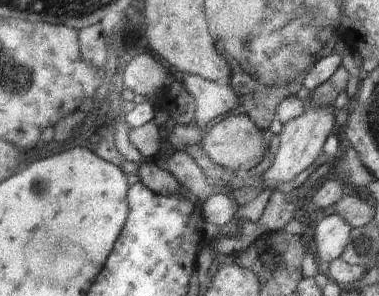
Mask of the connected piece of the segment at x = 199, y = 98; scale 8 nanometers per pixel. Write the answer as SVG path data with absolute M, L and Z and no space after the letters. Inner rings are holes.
M186 74L183 83L196 103L195 123L199 127L204 127L208 121L228 113L239 104L240 95L229 81L210 81Z

